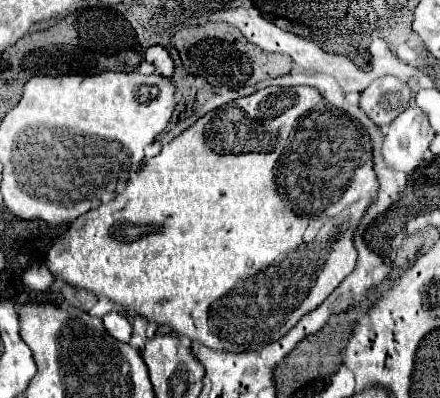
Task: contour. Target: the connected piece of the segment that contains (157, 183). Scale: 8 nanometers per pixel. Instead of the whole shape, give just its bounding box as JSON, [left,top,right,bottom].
[46,86,380,350]

